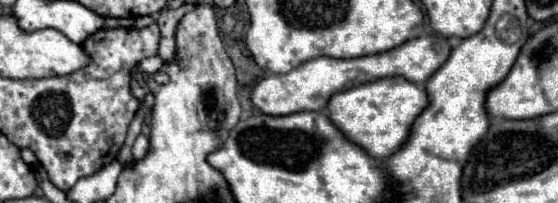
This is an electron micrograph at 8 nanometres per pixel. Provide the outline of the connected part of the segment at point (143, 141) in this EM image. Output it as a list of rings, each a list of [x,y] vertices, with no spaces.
[[[139,135],[133,143],[133,159],[141,161],[147,155],[147,149],[149,149],[149,139],[145,135]]]

